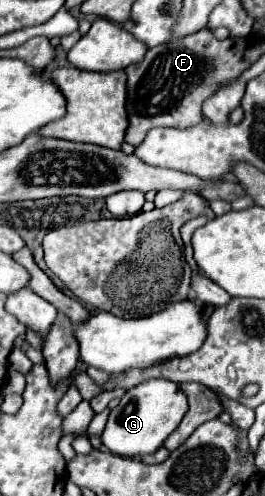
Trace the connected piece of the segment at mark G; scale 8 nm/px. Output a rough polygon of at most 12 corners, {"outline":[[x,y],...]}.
{"outline":[[148,379],[110,411],[102,443],[122,457],[162,447],[188,411],[180,385]]}

